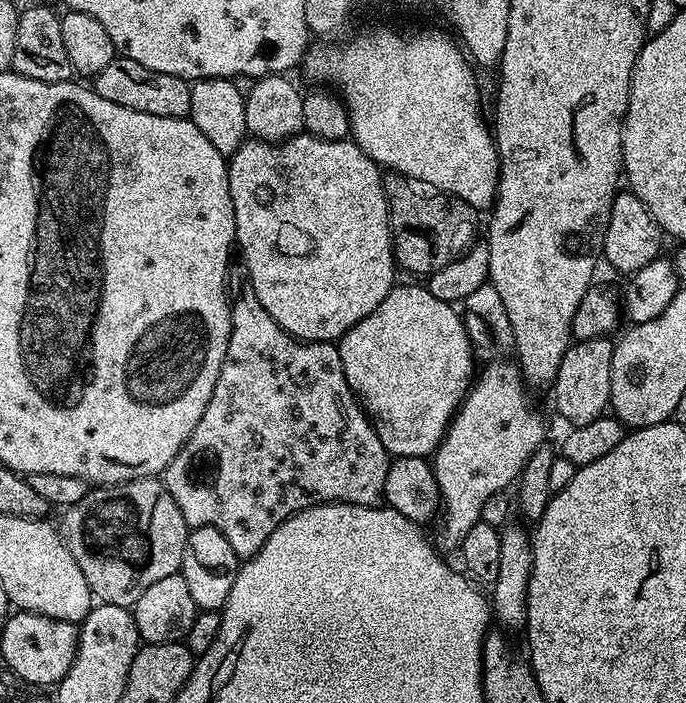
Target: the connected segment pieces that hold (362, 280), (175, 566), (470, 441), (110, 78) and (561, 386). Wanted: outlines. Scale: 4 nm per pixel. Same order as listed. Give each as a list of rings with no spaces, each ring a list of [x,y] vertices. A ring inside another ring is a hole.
[[[301,134],[291,136],[279,143],[255,138],[245,139],[244,145],[228,160],[228,181],[230,182],[230,198],[234,202],[234,218],[236,219],[236,239],[238,252],[244,255],[244,264],[248,267],[250,290],[262,302],[266,314],[282,326],[297,340],[305,342],[336,342],[366,314],[374,314],[378,306],[382,306],[382,298],[390,294],[397,283],[398,265],[393,252],[393,227],[388,219],[387,195],[384,193],[384,176],[380,165],[374,163],[363,150],[351,139],[323,140],[317,136]]]
[[[143,476],[125,484],[93,487],[82,502],[74,502],[74,506],[63,509],[61,516],[64,517],[58,523],[58,531],[66,550],[74,554],[78,570],[82,570],[93,597],[101,604],[131,609],[138,598],[142,598],[142,593],[154,586],[154,582],[170,578],[180,571],[190,529],[163,479]]]
[[[492,360],[485,368],[483,365],[479,369],[430,460],[440,491],[442,520],[444,516],[444,529],[441,530],[440,536],[448,548],[455,549],[460,545],[462,538],[466,538],[466,530],[470,530],[470,526],[481,520],[482,505],[486,503],[486,498],[511,489],[519,481],[520,471],[526,466],[530,454],[534,454],[536,447],[546,440],[544,420],[528,397],[530,392],[526,381],[519,367],[509,360]]]
[[[117,55],[94,78],[94,87],[102,98],[118,102],[118,106],[130,106],[130,110],[142,110],[142,114],[158,114],[158,118],[185,118],[190,110],[192,84],[169,72],[146,70],[142,62],[134,62],[128,56]]]
[[[608,338],[598,340],[582,340],[573,343],[566,350],[562,362],[558,366],[558,374],[554,381],[554,393],[556,392],[556,412],[564,420],[569,420],[569,425],[594,422],[598,417],[609,411],[612,391],[610,390],[610,378],[612,377],[612,349],[613,341]]]

